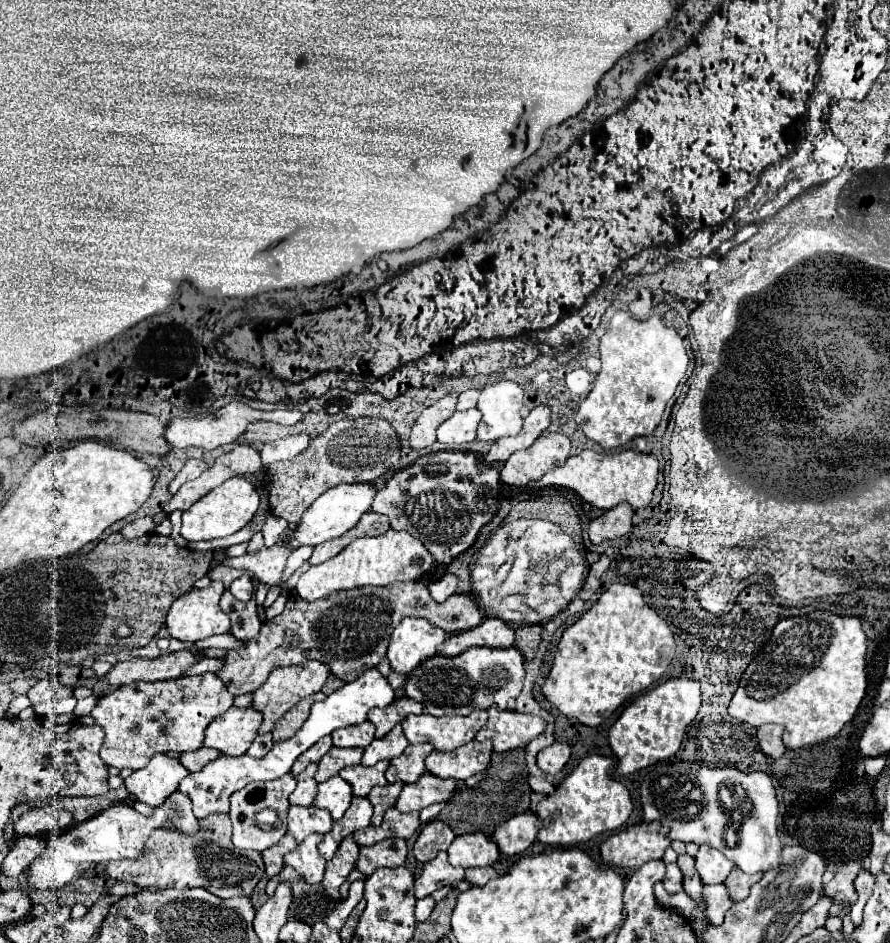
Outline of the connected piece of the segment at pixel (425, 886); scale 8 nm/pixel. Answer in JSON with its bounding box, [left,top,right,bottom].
[415,852,465,898]

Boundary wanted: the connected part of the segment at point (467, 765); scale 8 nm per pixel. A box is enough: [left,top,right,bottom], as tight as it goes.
[425,740,493,780]

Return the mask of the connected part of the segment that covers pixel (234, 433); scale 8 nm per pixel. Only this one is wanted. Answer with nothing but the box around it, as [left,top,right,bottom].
[165,402,303,450]

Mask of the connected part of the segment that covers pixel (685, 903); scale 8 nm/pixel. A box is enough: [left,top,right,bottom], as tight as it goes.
[655,883,697,914]

